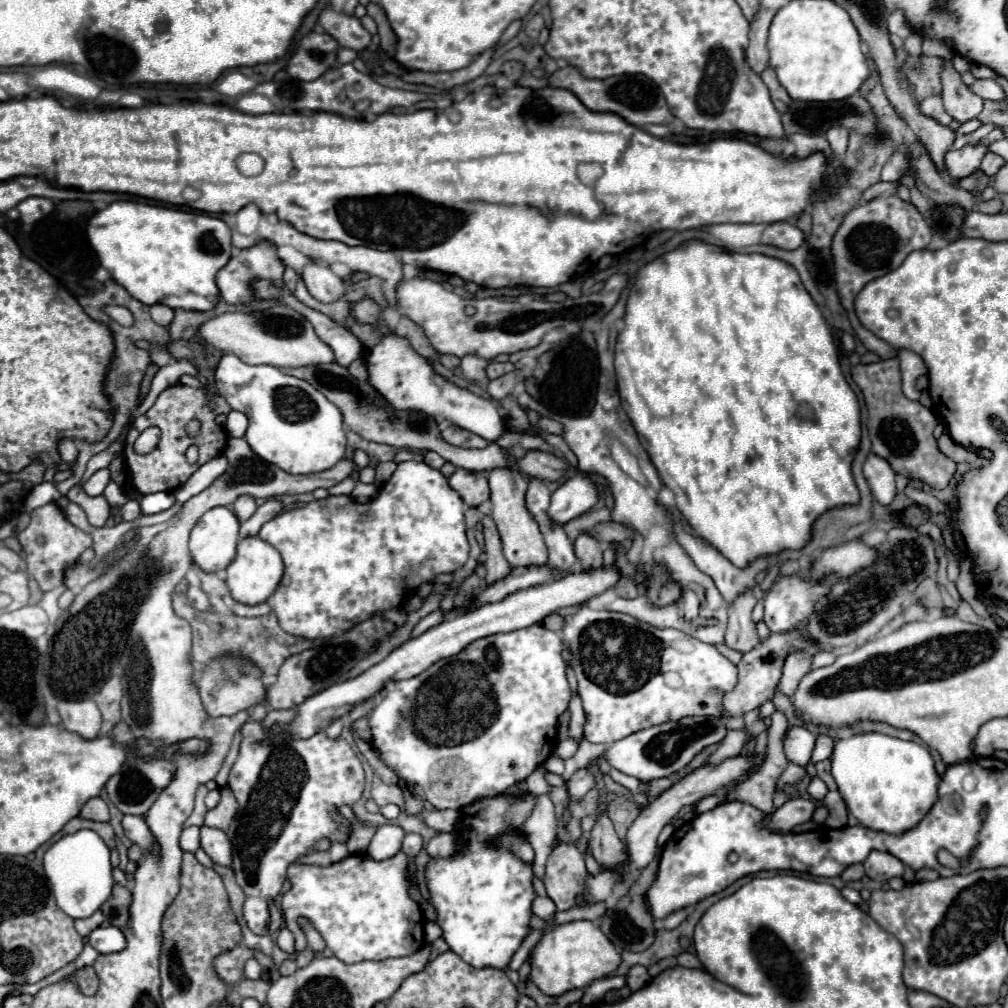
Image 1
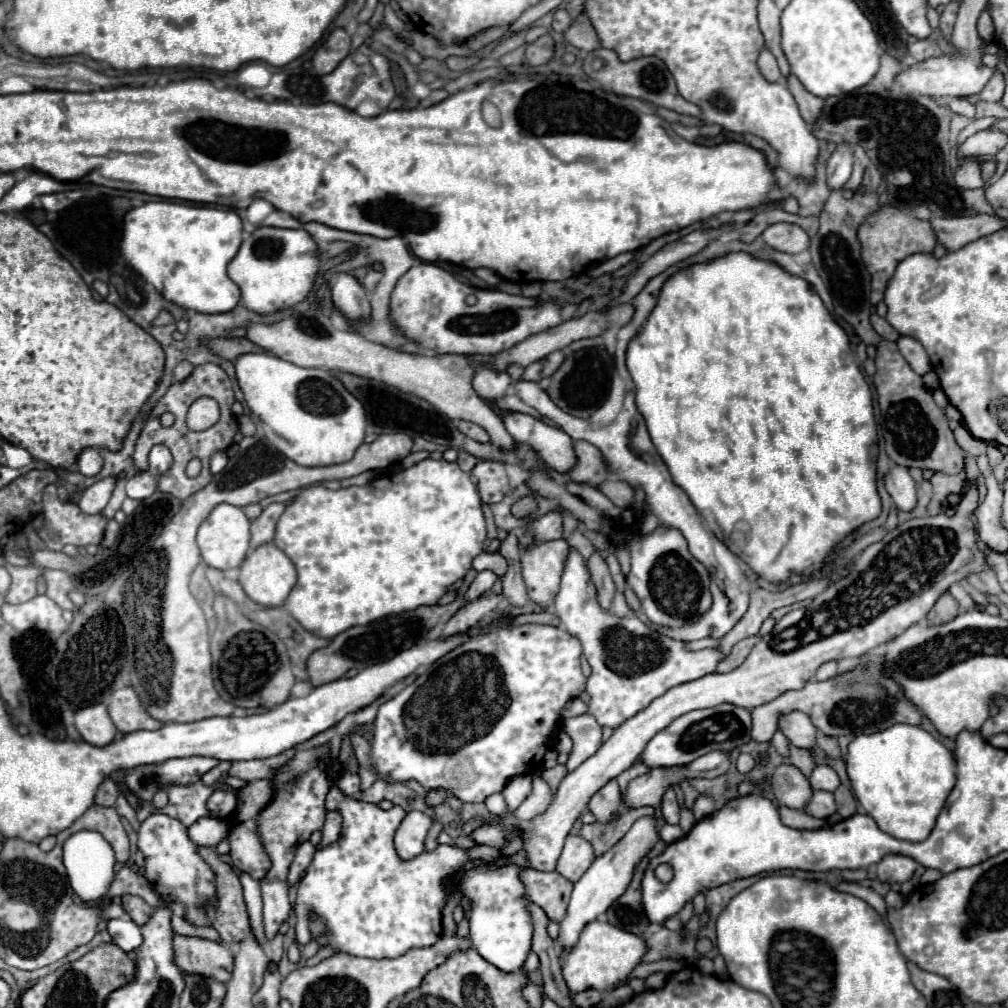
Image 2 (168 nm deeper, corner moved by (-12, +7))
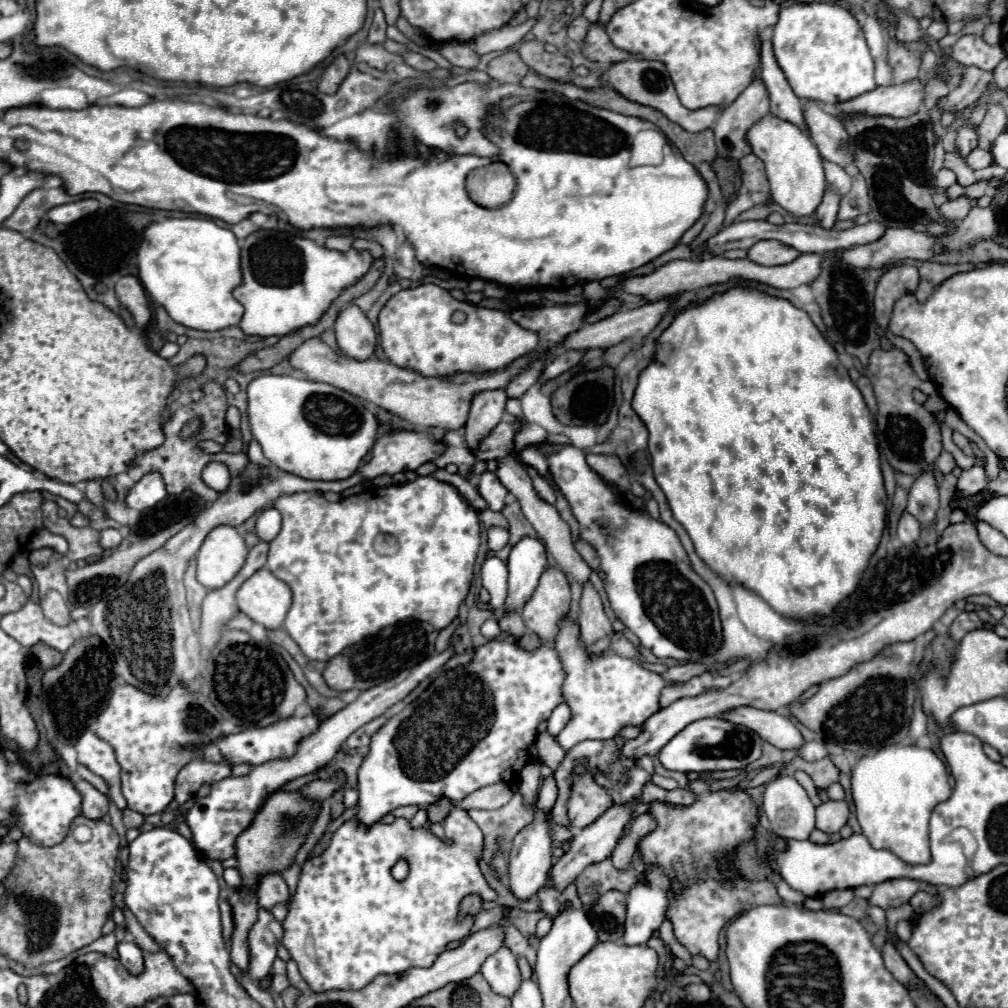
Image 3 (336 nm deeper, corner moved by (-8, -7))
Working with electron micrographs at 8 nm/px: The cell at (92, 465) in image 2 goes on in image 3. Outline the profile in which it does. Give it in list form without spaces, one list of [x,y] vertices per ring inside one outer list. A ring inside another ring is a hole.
[[[88,480],[88,482],[86,482],[86,498],[88,498],[92,504],[102,506],[104,496],[102,496],[102,486],[100,486],[100,480]]]

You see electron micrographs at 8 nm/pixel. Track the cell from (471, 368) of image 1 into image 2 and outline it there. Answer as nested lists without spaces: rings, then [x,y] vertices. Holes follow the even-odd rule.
[[[478,368],[472,384],[484,402],[496,402],[496,400],[506,396],[510,382],[512,380],[506,372],[496,372],[490,368]]]

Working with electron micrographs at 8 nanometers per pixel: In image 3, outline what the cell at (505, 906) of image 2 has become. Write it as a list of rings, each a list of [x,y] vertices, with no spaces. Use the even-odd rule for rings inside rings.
[[[502,946],[494,954],[490,954],[484,960],[480,972],[496,994],[508,996],[508,998],[518,990],[522,982],[516,954],[508,946]]]

